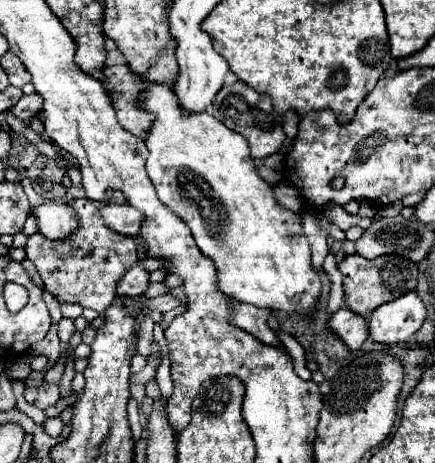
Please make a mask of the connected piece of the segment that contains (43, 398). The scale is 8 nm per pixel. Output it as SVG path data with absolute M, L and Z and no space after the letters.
M45 383L45 385L39 387L39 395L37 395L37 399L35 399L33 405L45 411L45 409L53 407L57 401L59 401L59 387Z

